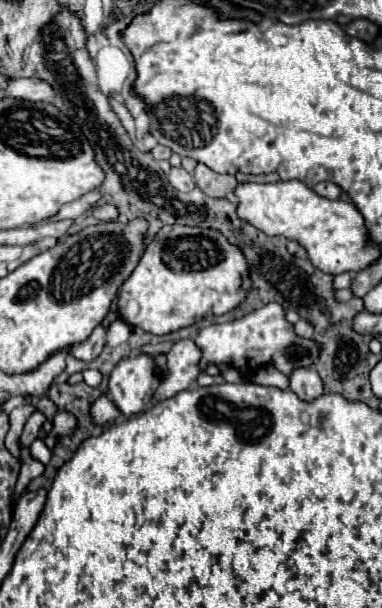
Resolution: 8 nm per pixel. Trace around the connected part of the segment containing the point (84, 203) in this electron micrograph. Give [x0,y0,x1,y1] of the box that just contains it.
[40,191,100,223]

